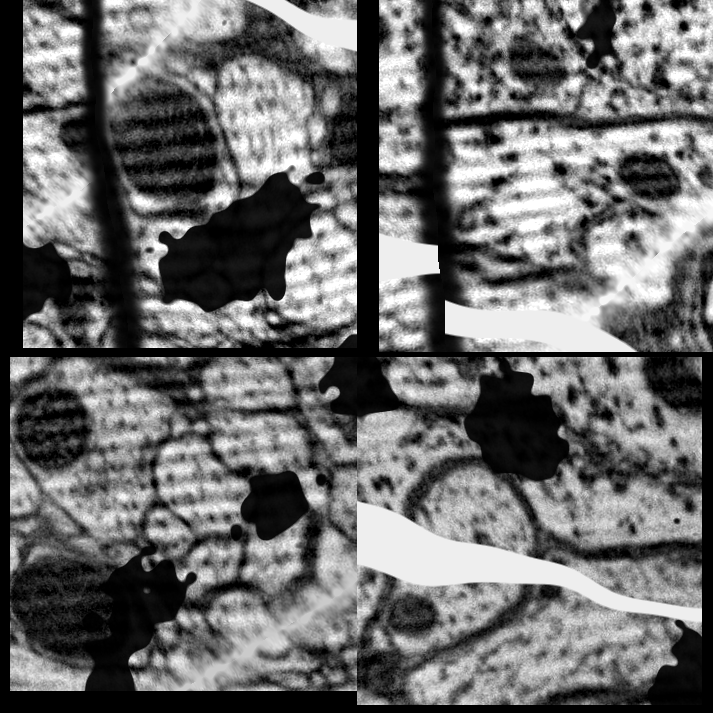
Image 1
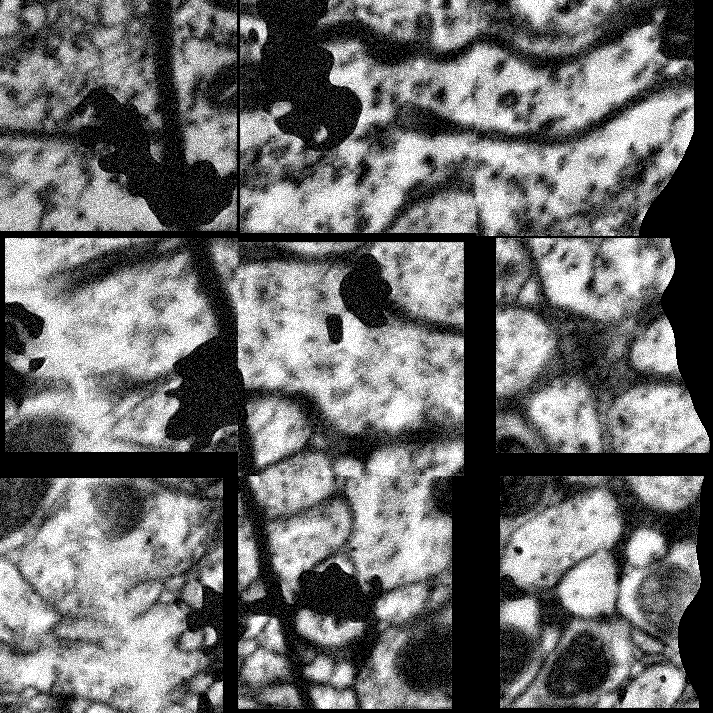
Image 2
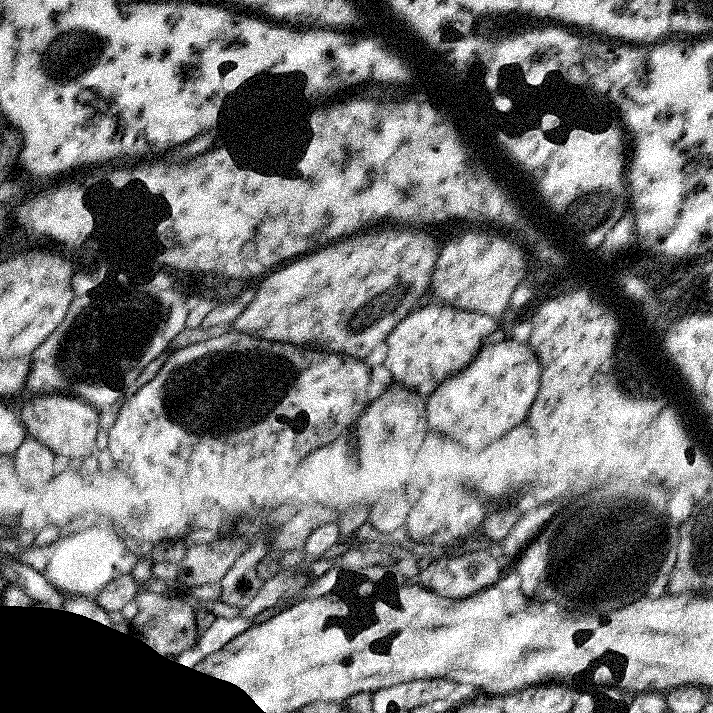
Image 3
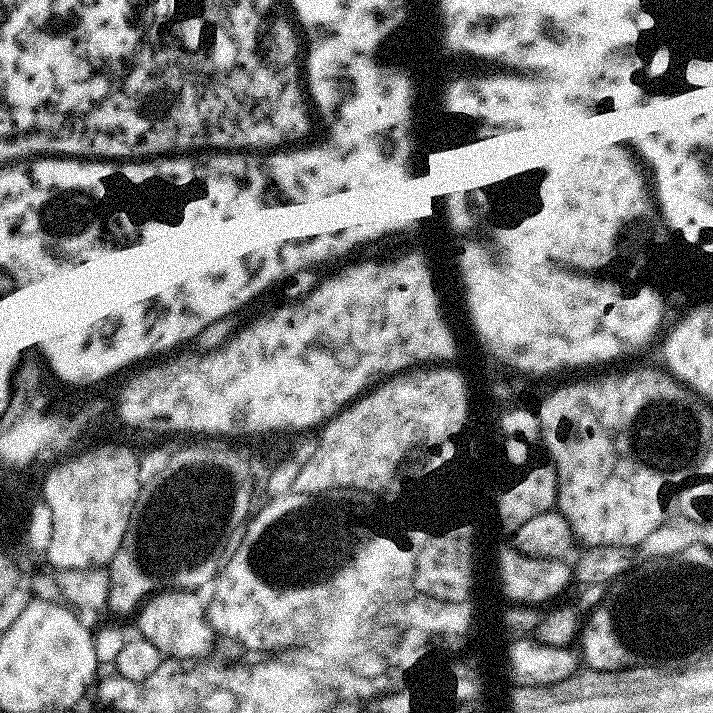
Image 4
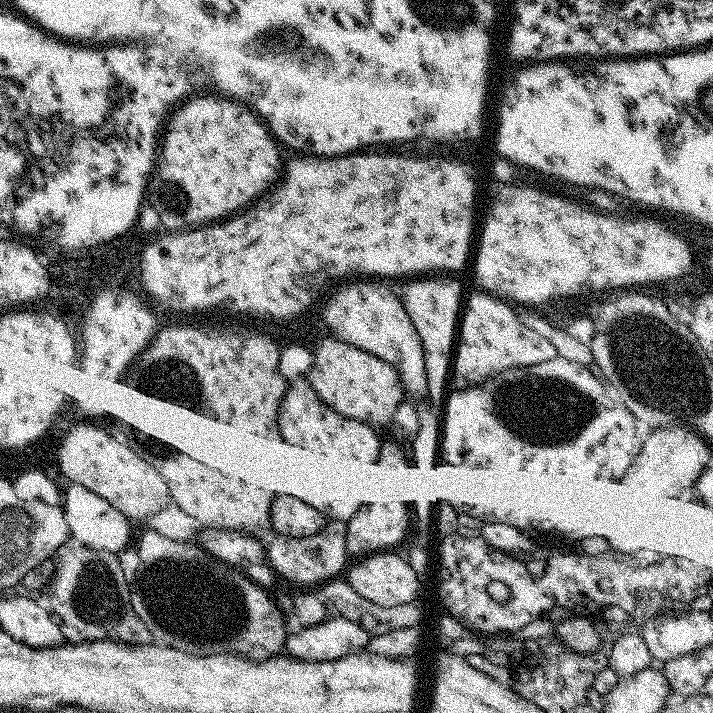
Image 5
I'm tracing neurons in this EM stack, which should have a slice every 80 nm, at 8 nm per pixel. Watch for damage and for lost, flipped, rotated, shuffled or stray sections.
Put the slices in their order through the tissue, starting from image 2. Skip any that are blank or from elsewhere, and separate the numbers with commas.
2, 5, 4, 1, 3

